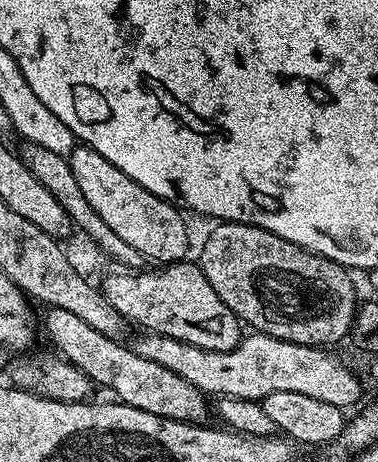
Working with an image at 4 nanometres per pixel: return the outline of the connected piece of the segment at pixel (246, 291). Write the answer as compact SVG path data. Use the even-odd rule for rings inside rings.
M220 222L215 227L216 229L205 238L204 245L200 248L198 263L206 274L210 286L214 286L214 294L218 294L222 298L222 302L226 302L226 306L230 306L230 310L234 310L234 314L241 322L247 325L247 327L249 324L249 329L264 332L268 336L273 336L286 342L310 344L313 346L336 346L332 344L338 343L343 336L345 339L351 333L352 323L356 317L358 299L356 300L356 288L352 285L351 278L348 277L351 276L349 269L345 268L344 265L334 262L325 256L314 254L294 242L286 242L286 238L278 238L278 234L270 234L270 230L262 230L256 224L229 224L227 222Z

